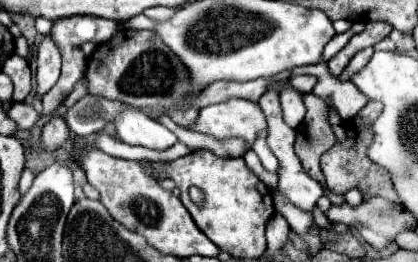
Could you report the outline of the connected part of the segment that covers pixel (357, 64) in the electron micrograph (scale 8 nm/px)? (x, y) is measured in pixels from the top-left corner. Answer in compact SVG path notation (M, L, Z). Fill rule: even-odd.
M367 47L354 55L348 66L344 69L339 79L342 81L349 81L351 77L362 70L370 61L374 53L373 47Z

